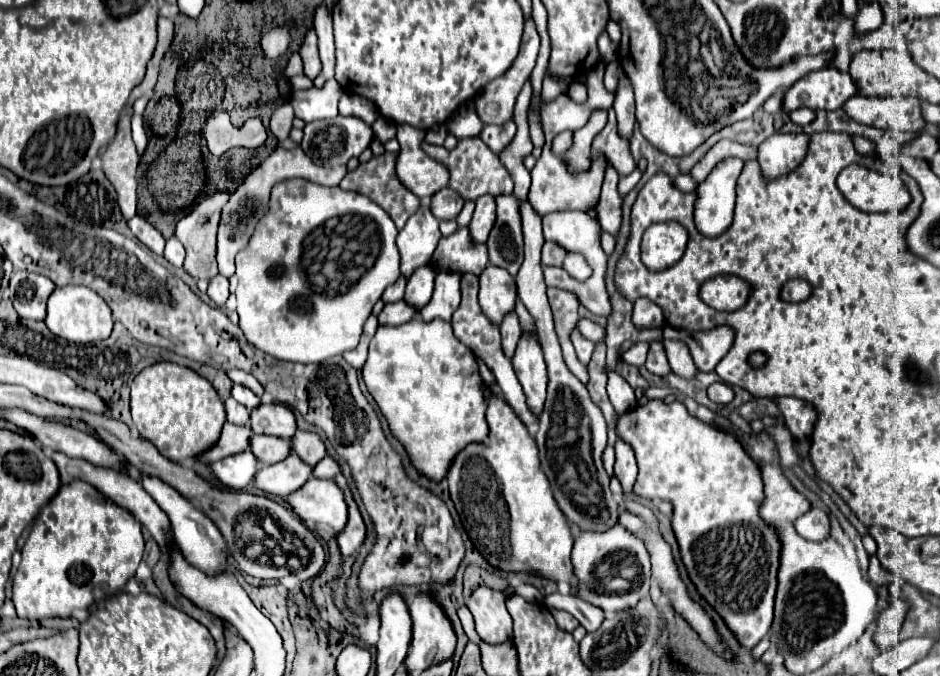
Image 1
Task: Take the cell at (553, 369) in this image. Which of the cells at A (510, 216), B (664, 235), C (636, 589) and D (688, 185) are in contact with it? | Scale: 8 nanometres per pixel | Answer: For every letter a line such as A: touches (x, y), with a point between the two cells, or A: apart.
A: touches (522, 239)
B: apart
C: touches (597, 531)
D: apart

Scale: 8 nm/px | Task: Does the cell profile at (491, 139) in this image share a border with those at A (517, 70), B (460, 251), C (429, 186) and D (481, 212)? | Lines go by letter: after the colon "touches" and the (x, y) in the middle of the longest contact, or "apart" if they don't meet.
A: touches (498, 124)
B: apart
C: apart
D: apart

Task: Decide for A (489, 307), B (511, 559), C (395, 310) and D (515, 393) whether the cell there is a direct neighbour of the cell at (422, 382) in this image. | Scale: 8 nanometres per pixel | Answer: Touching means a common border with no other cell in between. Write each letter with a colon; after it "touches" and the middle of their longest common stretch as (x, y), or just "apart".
A: apart
B: touches (476, 442)
C: touches (398, 325)
D: touches (461, 341)

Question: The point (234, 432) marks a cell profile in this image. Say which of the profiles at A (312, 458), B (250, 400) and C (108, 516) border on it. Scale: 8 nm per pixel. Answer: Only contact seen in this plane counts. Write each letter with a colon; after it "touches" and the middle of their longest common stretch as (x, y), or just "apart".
A: apart
B: apart
C: apart

